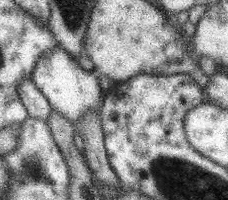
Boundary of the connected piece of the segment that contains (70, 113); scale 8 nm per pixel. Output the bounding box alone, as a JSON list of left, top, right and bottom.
[29,48,104,125]

